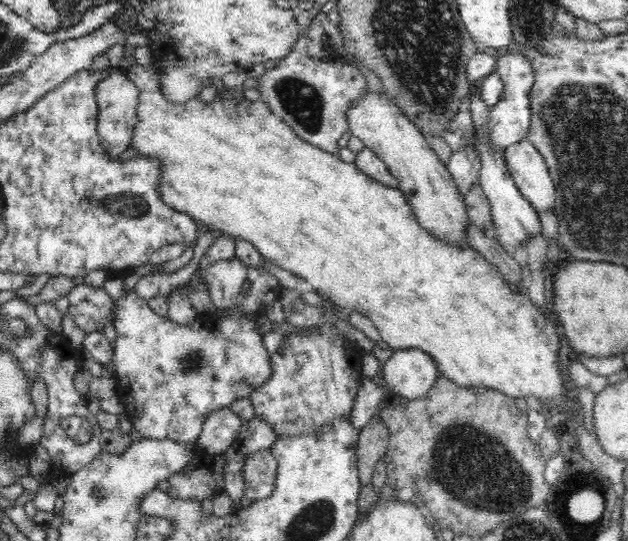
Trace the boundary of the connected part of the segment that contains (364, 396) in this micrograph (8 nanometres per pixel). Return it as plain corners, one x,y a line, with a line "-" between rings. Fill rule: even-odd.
365,373
362,381
360,381
360,389
356,395
352,413
349,415
349,422
360,433
364,427
368,427
368,423
372,421
372,417
379,412
384,402
382,398
388,395
388,391
374,384
371,373

